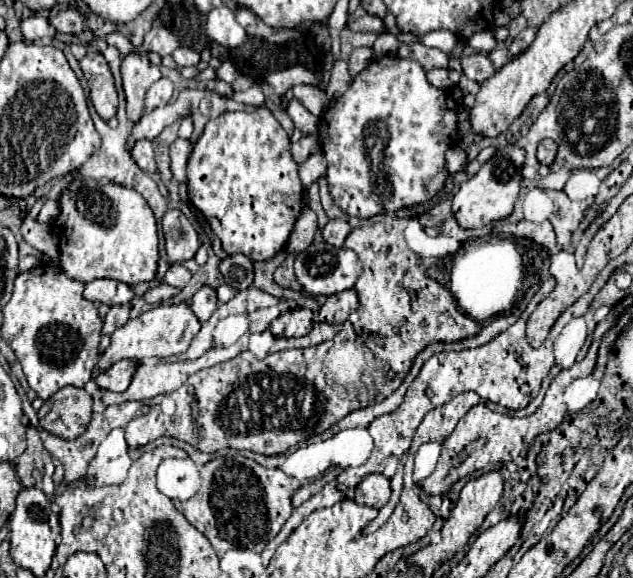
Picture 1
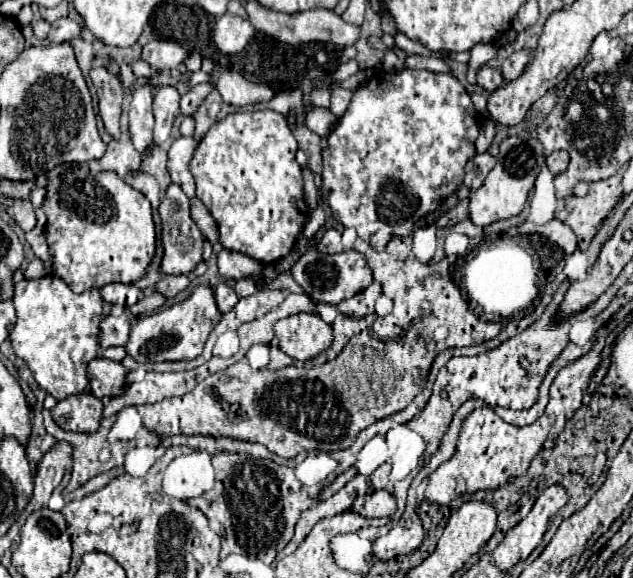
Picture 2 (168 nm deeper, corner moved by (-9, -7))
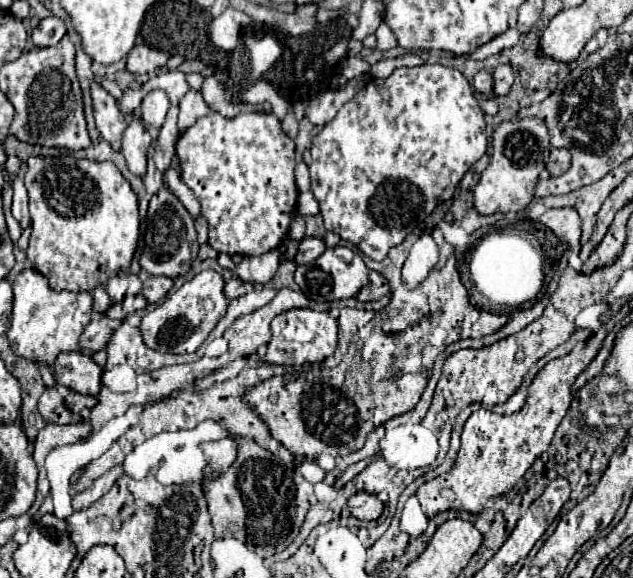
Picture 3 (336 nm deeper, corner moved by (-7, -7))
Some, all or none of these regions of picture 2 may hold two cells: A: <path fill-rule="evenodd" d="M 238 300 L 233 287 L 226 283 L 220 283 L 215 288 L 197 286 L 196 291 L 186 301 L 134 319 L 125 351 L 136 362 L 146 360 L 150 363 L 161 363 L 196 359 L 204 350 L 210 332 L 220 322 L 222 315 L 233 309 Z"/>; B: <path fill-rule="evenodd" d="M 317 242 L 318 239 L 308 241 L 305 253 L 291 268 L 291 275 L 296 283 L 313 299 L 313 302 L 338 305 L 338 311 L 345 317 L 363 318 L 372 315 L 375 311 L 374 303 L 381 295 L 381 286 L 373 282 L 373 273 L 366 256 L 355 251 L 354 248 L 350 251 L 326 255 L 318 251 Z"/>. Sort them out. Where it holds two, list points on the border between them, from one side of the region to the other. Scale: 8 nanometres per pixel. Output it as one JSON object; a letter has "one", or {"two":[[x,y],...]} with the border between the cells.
{"A":{"two":[[213,288],[215,305],[222,314]]},"B":{"two":[[372,281],[356,294],[345,298],[337,304]]}}

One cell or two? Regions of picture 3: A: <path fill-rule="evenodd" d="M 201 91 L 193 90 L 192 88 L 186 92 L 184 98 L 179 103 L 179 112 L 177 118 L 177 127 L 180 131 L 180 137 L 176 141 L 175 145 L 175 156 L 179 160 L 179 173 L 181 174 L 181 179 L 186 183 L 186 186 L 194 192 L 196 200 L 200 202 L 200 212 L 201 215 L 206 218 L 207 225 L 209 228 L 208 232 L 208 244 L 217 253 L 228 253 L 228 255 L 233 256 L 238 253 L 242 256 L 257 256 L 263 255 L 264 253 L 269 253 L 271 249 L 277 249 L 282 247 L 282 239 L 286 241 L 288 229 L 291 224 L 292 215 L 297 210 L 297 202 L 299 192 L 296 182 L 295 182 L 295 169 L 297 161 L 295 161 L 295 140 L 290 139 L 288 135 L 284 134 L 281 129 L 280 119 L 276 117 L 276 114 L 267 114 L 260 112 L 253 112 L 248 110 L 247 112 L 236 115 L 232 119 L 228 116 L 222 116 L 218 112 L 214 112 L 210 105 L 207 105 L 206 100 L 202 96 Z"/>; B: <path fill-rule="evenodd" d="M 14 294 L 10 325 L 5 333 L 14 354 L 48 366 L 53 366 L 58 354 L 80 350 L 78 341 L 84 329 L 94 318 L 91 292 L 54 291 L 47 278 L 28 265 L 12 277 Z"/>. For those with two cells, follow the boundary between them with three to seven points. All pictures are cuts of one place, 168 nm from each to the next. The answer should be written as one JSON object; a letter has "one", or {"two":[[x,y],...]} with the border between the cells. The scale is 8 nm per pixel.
{"A":{"two":[[213,112],[200,116],[180,134]]},"B":"one"}

